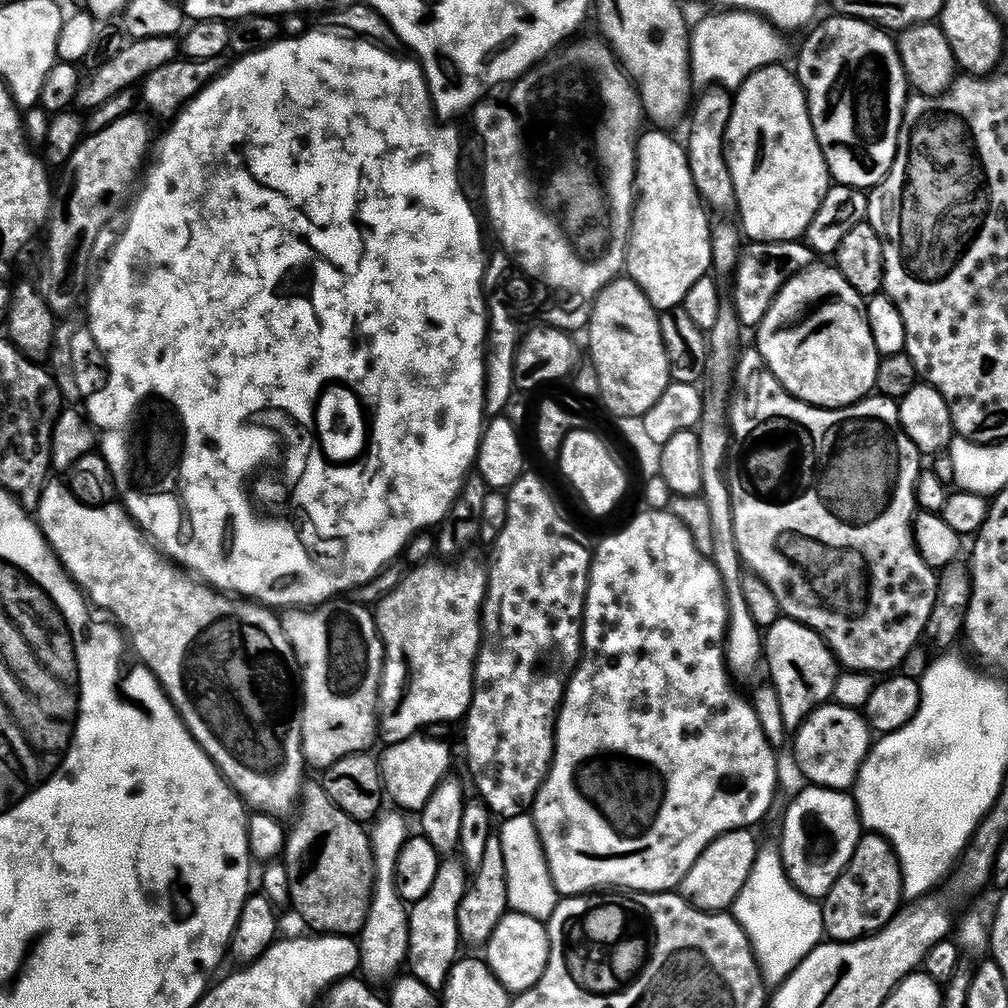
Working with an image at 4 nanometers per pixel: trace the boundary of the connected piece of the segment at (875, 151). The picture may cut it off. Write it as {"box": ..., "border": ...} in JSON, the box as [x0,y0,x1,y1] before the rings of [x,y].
{"box":[794,14,910,190],"border":[[[836,14],[833,17],[833,20],[828,20],[825,24],[817,23],[807,33],[809,36],[800,48],[794,72],[808,97],[808,113],[820,149],[828,163],[831,179],[837,185],[847,188],[871,190],[875,188],[872,180],[882,183],[894,166],[900,123],[904,120],[904,105],[910,100],[910,77],[900,61],[897,41],[891,40],[888,37],[891,35],[883,27],[866,20],[854,20],[850,16]]]}

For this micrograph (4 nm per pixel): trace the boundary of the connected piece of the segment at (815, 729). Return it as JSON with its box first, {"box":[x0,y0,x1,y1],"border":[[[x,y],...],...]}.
{"box":[796,702,874,789],"border":[[[835,702],[823,703],[812,709],[807,719],[800,724],[796,734],[796,764],[800,767],[801,774],[808,779],[807,783],[818,788],[851,789],[855,785],[865,757],[874,744],[868,720],[857,709],[845,708]]]}

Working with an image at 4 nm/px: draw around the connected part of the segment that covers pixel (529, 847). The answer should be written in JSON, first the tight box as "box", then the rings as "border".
{"box":[498,814,562,921],"border":[[[525,814],[518,818],[510,818],[499,825],[498,835],[502,842],[502,854],[506,854],[506,882],[508,883],[508,906],[511,911],[522,914],[526,918],[547,921],[562,899],[557,892],[548,859],[540,836],[536,832],[536,821]]]}

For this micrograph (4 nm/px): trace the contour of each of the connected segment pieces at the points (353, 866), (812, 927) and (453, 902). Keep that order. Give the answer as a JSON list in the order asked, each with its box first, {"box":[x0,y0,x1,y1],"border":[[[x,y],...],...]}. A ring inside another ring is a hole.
[{"box":[282,782,374,937],"border":[[[316,782],[316,784],[308,784],[304,789],[301,787],[300,792],[300,817],[296,820],[296,825],[289,827],[286,832],[286,839],[284,841],[284,850],[282,853],[282,861],[288,869],[289,876],[289,894],[291,896],[291,907],[296,907],[296,912],[309,924],[311,931],[316,934],[331,934],[333,936],[351,936],[355,937],[357,934],[364,931],[364,923],[368,917],[368,911],[372,905],[372,885],[374,883],[374,865],[372,862],[372,841],[370,839],[370,832],[361,821],[350,818],[350,814],[343,812],[330,797],[326,794],[323,783]]]},{"box":[734,846,825,986],"border":[[[776,846],[761,847],[757,851],[756,861],[750,870],[750,878],[746,878],[746,886],[742,886],[742,894],[738,894],[736,899],[734,915],[752,943],[752,953],[756,955],[765,985],[768,986],[783,984],[795,968],[825,939],[823,907],[809,896],[803,896],[792,885],[784,869],[780,849]],[[781,915],[790,921],[791,938],[764,935],[764,926],[772,925]]]},{"box":[407,859,470,994],"border":[[[445,859],[438,870],[438,878],[434,878],[434,886],[430,894],[426,894],[426,898],[422,898],[417,904],[411,905],[408,913],[410,934],[408,935],[407,967],[411,975],[421,980],[430,991],[437,994],[443,993],[448,984],[448,975],[451,974],[453,966],[456,965],[461,955],[462,941],[458,926],[458,906],[468,890],[469,883],[470,873],[463,859]]]}]

